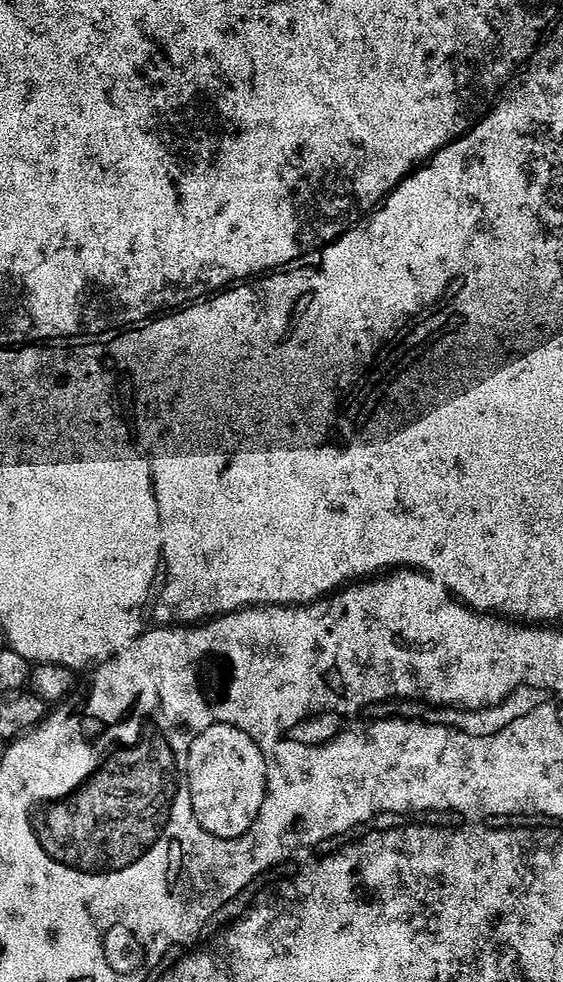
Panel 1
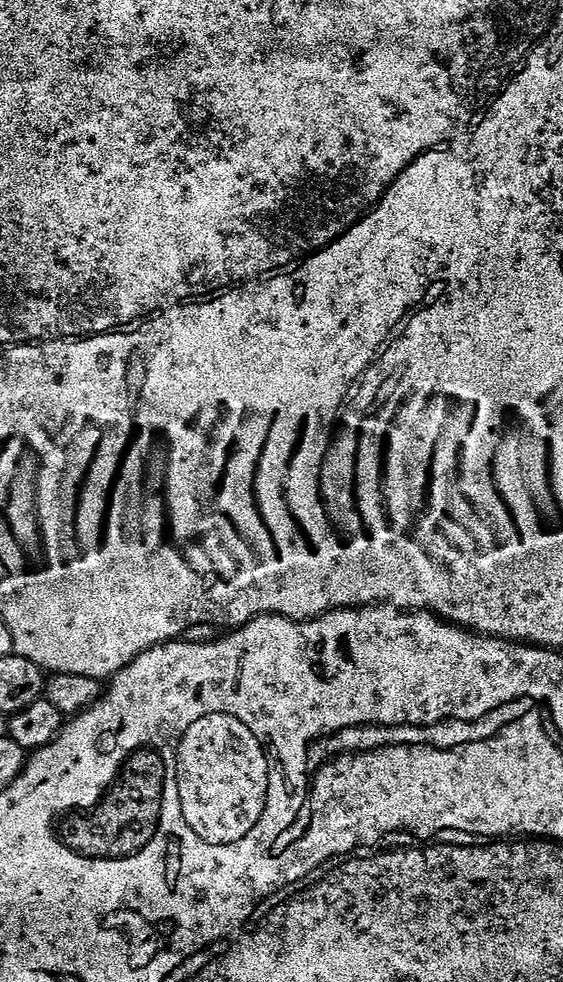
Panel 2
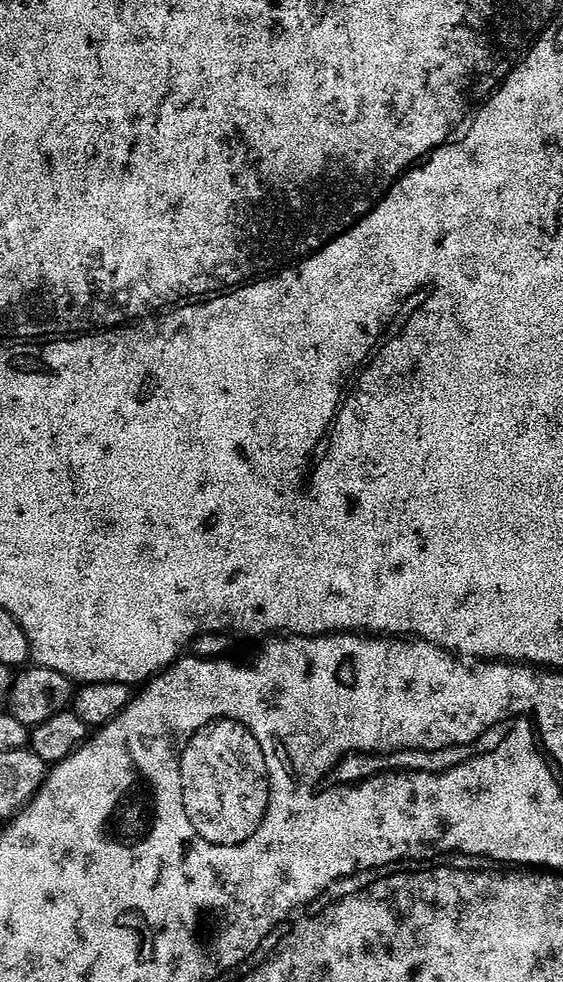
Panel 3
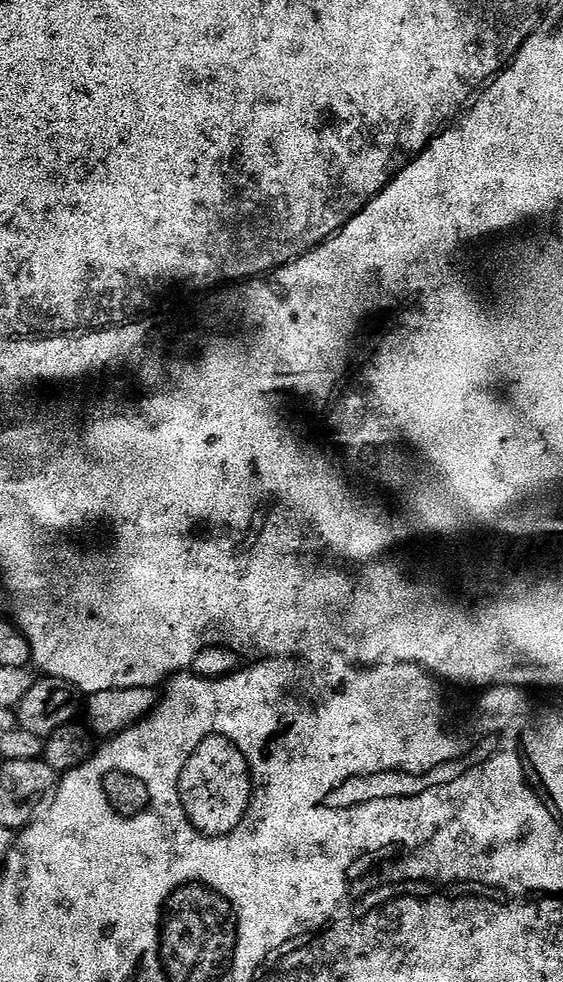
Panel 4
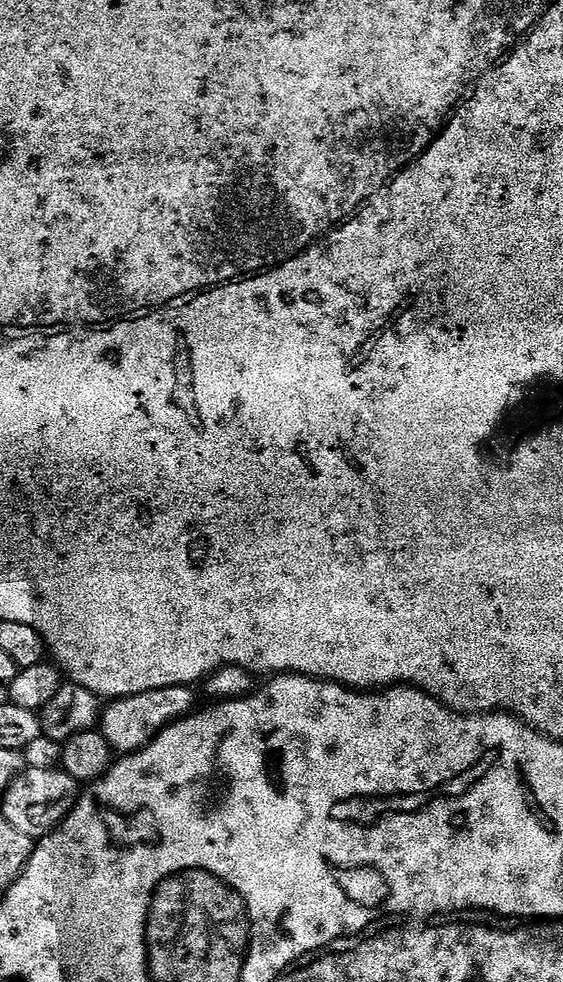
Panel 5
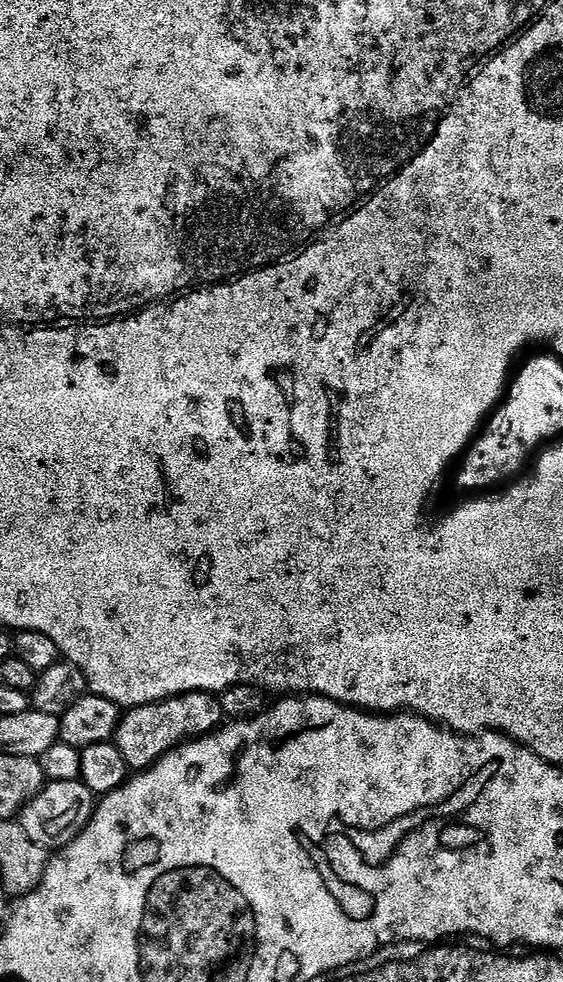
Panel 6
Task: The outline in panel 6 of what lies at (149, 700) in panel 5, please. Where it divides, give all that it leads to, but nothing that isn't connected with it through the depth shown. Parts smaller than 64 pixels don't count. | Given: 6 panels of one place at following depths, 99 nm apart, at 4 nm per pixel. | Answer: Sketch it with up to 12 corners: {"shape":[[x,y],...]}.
{"shape":[[187,692],[127,709],[114,743],[152,767],[225,720],[219,695]]}

